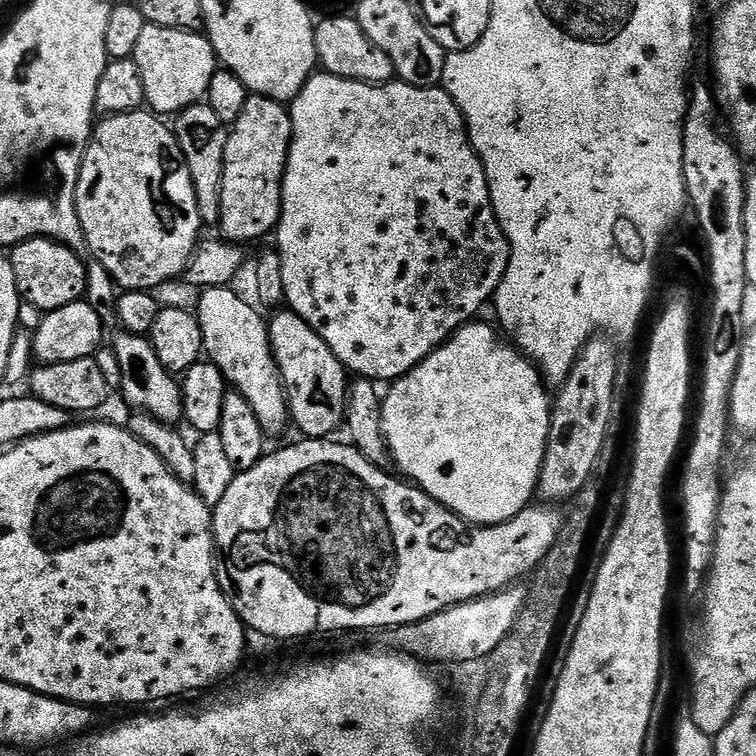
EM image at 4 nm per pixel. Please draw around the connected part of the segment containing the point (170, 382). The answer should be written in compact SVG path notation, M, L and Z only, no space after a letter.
M123 330L117 331L117 333L113 340L111 337L110 346L114 350L114 354L118 354L118 366L122 370L122 382L118 389L119 395L124 395L125 402L130 406L129 409L148 412L163 424L179 425L184 419L184 403L180 393L181 381L173 373L168 372L166 366L162 366L162 361L158 358L148 336L135 336L133 332Z

